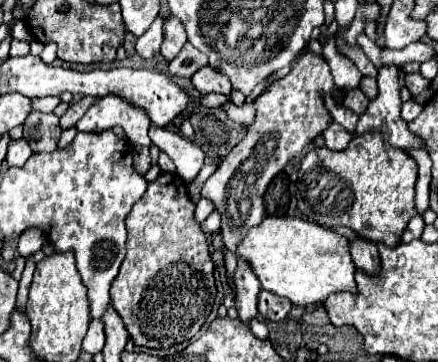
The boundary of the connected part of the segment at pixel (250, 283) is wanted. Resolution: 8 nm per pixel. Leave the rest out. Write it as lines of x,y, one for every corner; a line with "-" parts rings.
244,260
238,262
238,268
234,272
234,286
236,286
238,320
242,320
248,326
250,320
254,320
258,314
256,304
258,304
258,294
260,294
260,282
250,270
250,266
246,266

